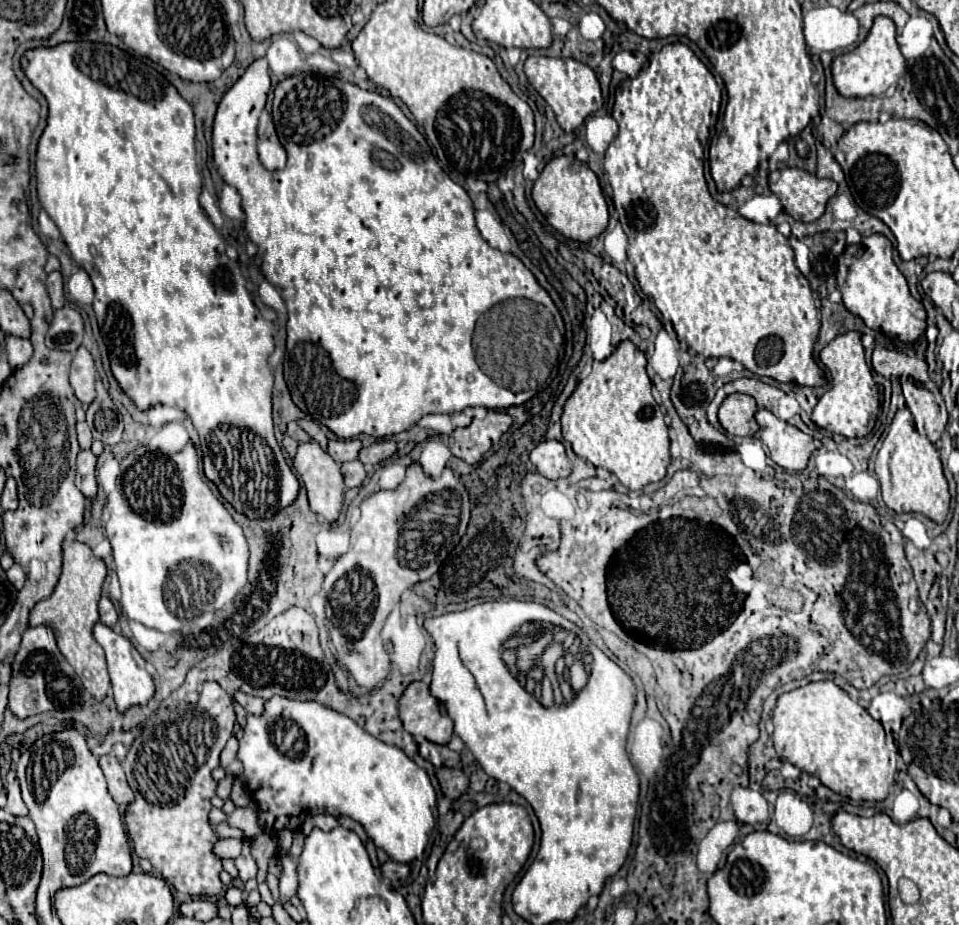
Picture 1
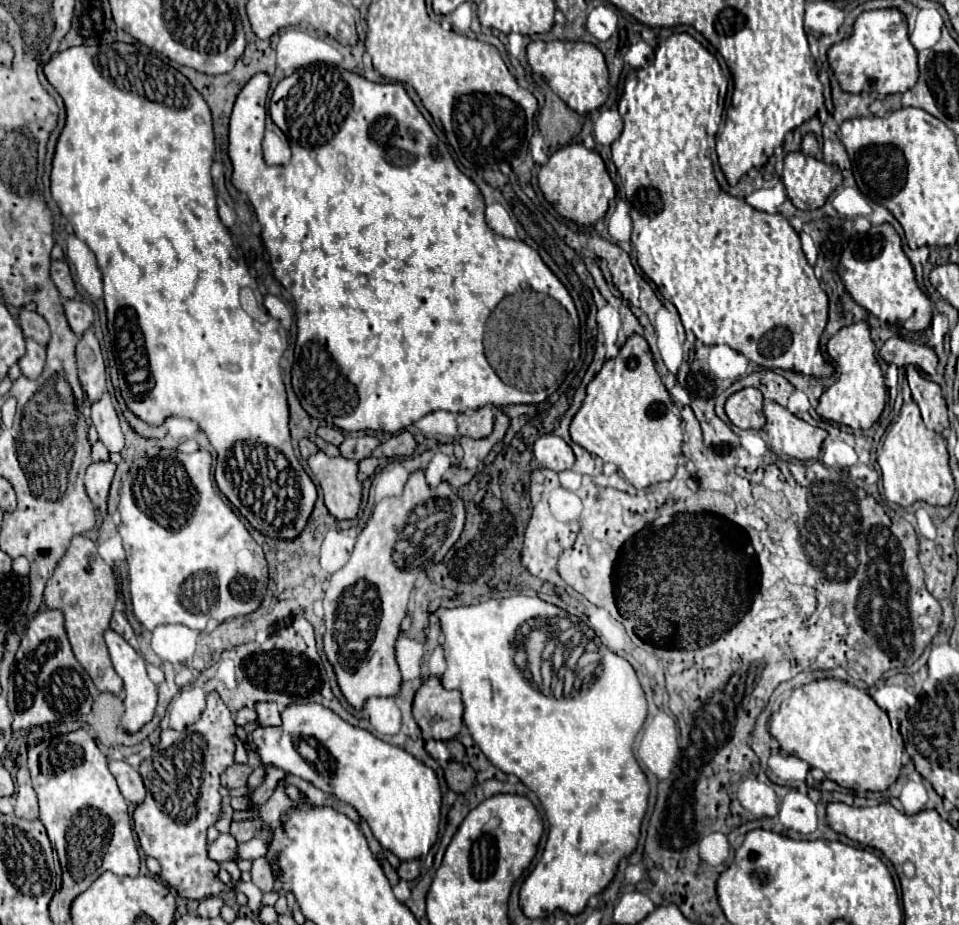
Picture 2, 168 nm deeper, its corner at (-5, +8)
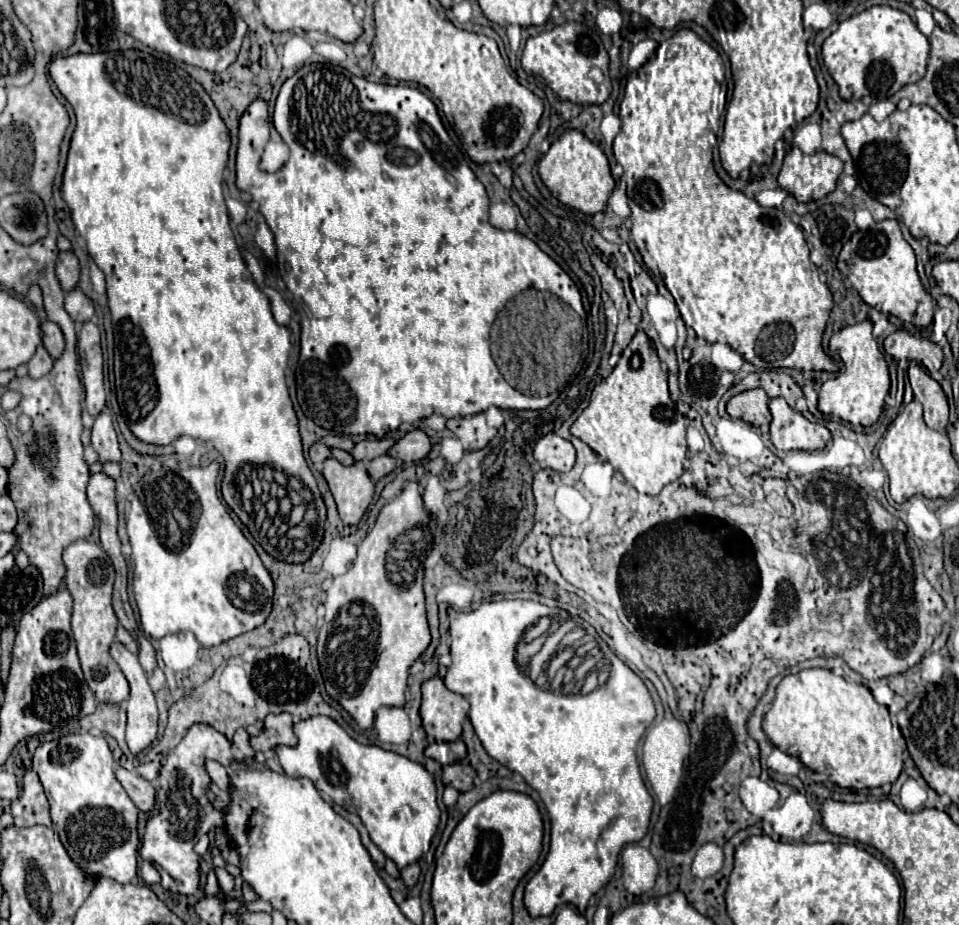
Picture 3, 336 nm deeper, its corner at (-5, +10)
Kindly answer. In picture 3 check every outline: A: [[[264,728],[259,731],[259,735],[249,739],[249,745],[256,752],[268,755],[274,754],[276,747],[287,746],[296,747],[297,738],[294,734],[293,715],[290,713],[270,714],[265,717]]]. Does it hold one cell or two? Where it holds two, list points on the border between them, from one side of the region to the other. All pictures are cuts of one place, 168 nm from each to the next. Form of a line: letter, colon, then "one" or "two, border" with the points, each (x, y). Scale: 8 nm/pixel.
A: one

